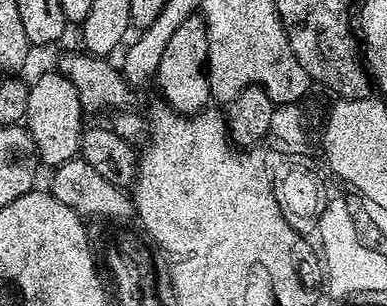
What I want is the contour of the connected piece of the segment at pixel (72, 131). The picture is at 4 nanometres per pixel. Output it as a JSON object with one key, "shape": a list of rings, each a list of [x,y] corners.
{"shape":[[[60,73],[41,75],[37,80],[29,83],[27,97],[27,113],[25,114],[24,128],[28,131],[38,160],[52,169],[63,165],[63,161],[78,158],[81,149],[81,133],[83,130],[83,112],[79,93],[67,77]]]}

